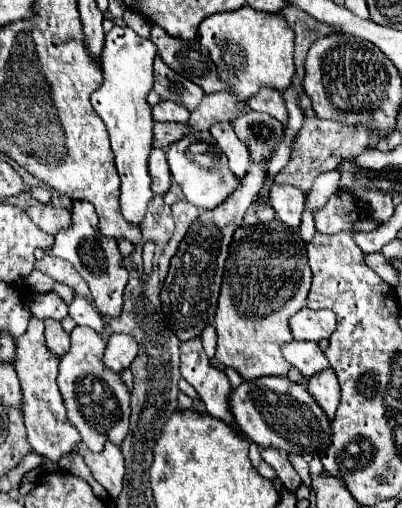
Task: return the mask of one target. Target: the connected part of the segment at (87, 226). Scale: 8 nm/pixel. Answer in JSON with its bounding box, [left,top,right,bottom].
[34,201,128,317]

